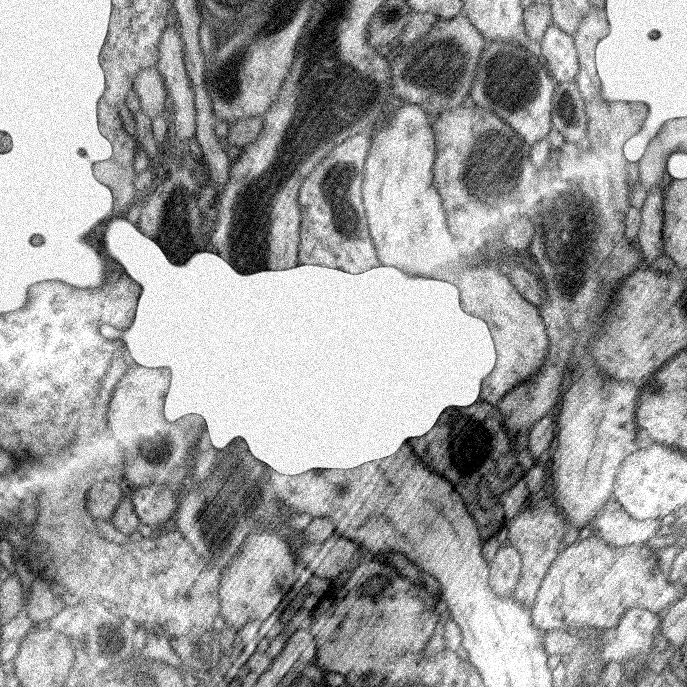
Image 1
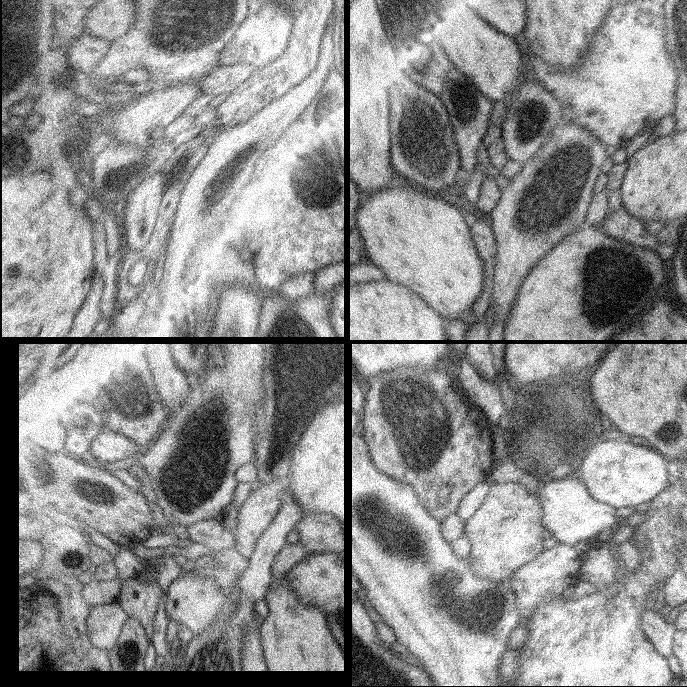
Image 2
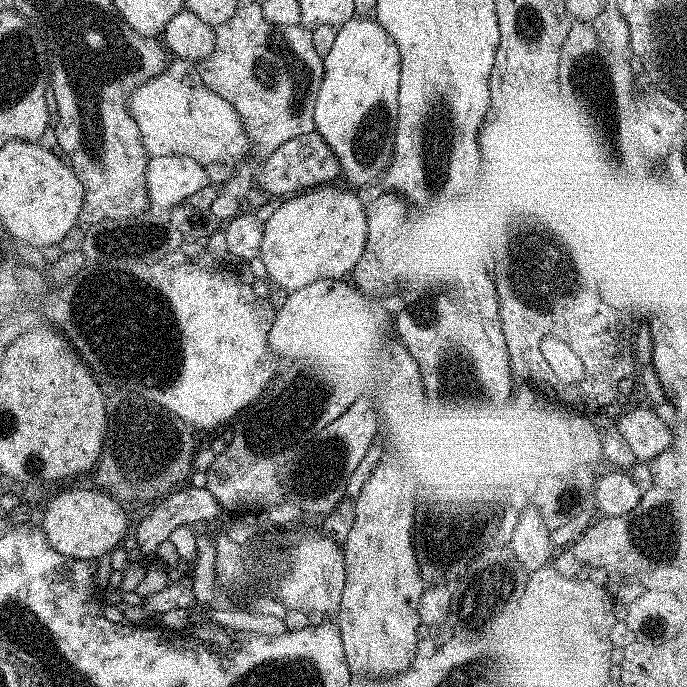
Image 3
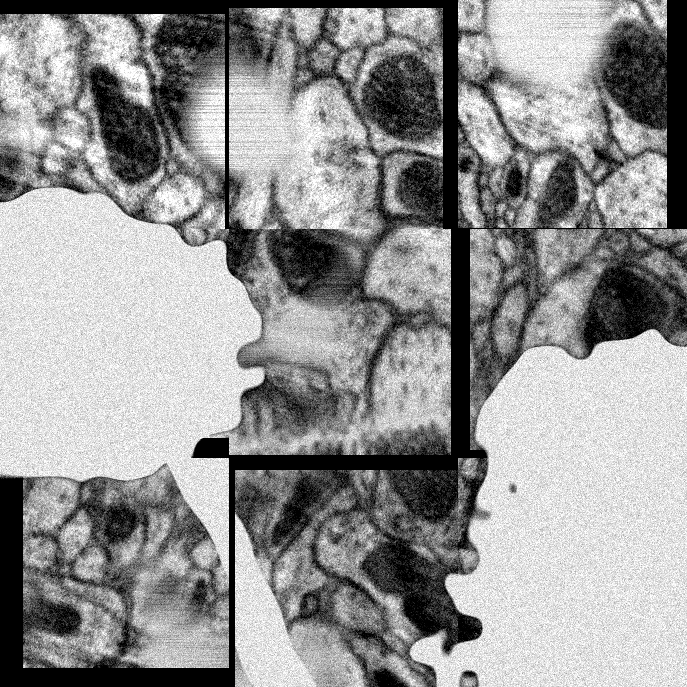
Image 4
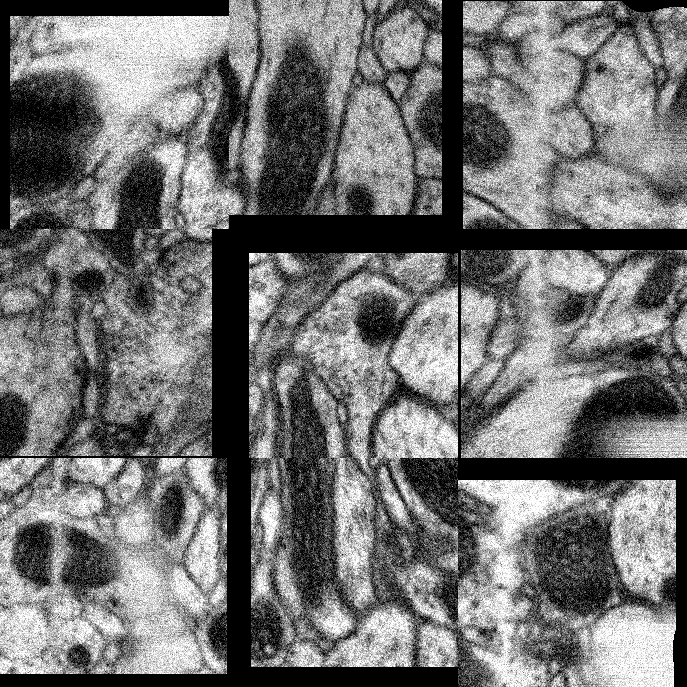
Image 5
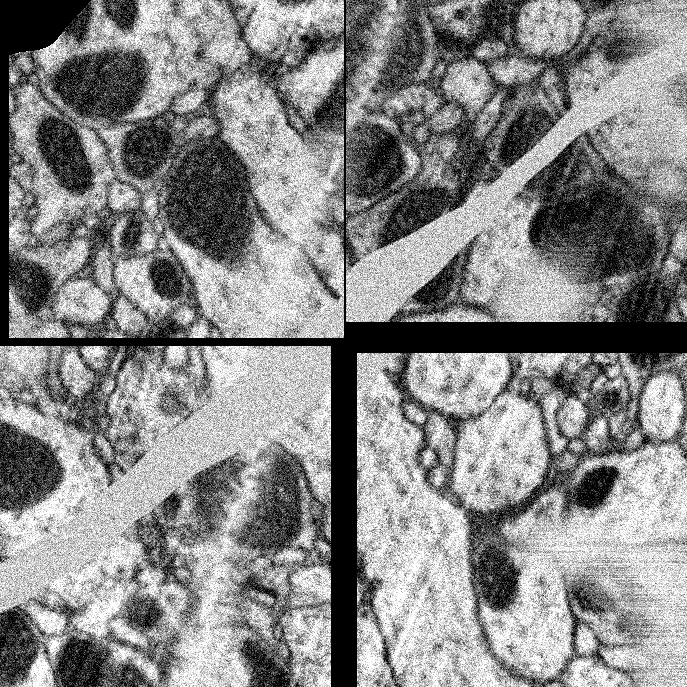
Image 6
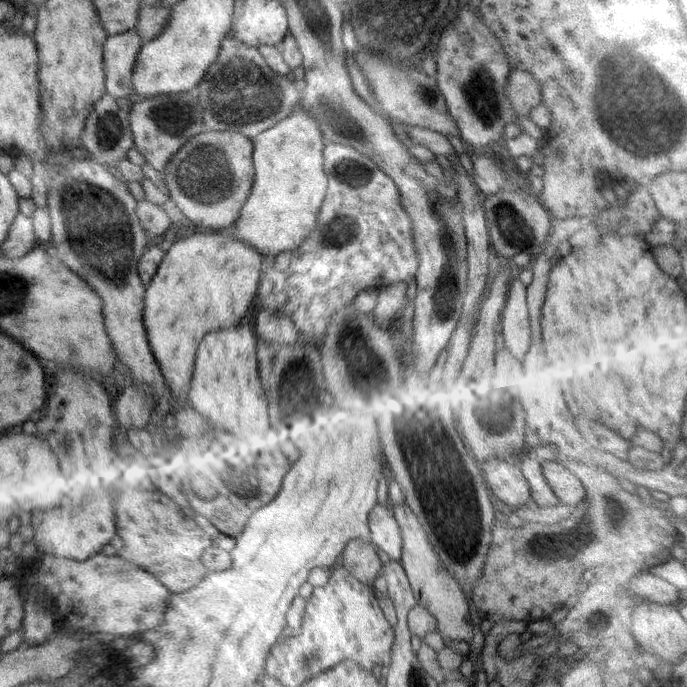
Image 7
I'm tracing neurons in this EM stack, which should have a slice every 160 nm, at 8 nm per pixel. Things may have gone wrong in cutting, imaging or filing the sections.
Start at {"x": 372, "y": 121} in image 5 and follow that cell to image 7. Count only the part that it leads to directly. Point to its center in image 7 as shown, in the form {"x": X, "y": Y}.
{"x": 289, "y": 154}

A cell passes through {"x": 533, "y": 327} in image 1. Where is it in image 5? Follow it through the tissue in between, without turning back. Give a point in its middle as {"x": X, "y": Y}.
{"x": 451, "y": 341}

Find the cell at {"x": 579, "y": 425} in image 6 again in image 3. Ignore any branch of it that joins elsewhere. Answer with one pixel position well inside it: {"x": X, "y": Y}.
{"x": 245, "y": 234}

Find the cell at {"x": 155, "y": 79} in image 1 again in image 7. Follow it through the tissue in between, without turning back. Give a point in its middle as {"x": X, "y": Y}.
{"x": 523, "y": 91}

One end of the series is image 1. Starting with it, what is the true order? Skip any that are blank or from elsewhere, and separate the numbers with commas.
1, 7, 2, 4, 5, 3, 6

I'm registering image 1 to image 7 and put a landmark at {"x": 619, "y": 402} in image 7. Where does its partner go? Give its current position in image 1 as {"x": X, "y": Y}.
{"x": 51, "y": 393}

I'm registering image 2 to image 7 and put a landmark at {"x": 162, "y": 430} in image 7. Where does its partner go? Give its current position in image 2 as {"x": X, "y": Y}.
{"x": 467, "y": 409}

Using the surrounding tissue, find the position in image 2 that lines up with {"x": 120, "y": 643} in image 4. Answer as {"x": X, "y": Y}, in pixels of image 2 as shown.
{"x": 147, "y": 519}

